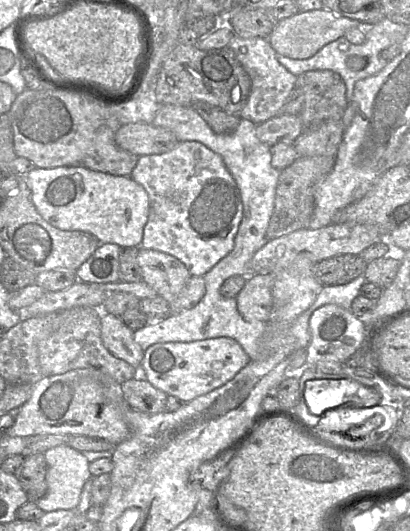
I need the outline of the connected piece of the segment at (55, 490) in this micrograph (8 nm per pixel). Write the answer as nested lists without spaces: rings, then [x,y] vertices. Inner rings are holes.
[[[56,446],[45,451],[48,465],[47,493],[37,505],[44,512],[76,510],[90,473],[90,461],[83,452],[70,446]]]

